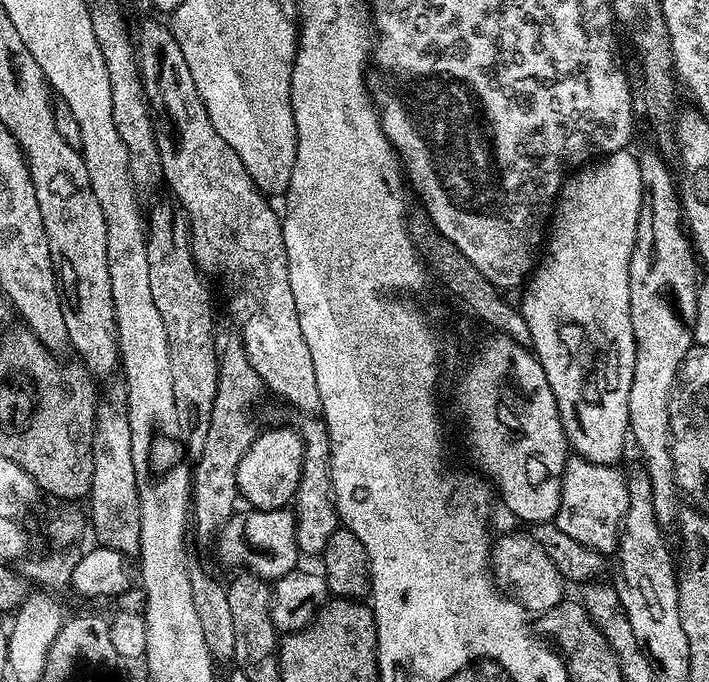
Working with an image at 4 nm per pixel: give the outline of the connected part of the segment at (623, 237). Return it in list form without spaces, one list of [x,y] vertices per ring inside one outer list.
[[[625,146],[619,148],[616,152],[609,152],[601,155],[599,158],[593,159],[587,166],[581,167],[579,171],[575,173],[569,179],[566,187],[563,189],[562,195],[558,200],[558,211],[554,216],[554,227],[550,232],[550,247],[547,249],[546,255],[543,257],[542,263],[539,265],[538,271],[531,277],[530,287],[526,292],[526,317],[528,324],[532,330],[532,340],[534,341],[535,348],[542,354],[542,358],[546,362],[546,370],[550,374],[550,386],[554,390],[554,402],[558,406],[558,422],[560,423],[561,436],[564,439],[567,451],[576,459],[582,461],[583,464],[589,464],[596,468],[599,472],[606,472],[609,474],[617,471],[616,467],[623,462],[627,456],[630,456],[630,449],[632,447],[632,441],[637,435],[638,429],[636,429],[636,390],[638,384],[638,326],[636,325],[636,274],[638,271],[638,265],[635,264],[632,259],[636,256],[636,211],[640,208],[640,180],[642,184],[642,173],[640,167],[636,164],[636,159],[632,153],[631,147]]]

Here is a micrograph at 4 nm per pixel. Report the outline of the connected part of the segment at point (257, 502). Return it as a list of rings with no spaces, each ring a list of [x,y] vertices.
[[[291,435],[260,436],[253,439],[246,458],[238,470],[236,491],[239,499],[244,500],[251,511],[260,516],[291,509],[296,503],[299,482],[304,469],[304,451]]]

